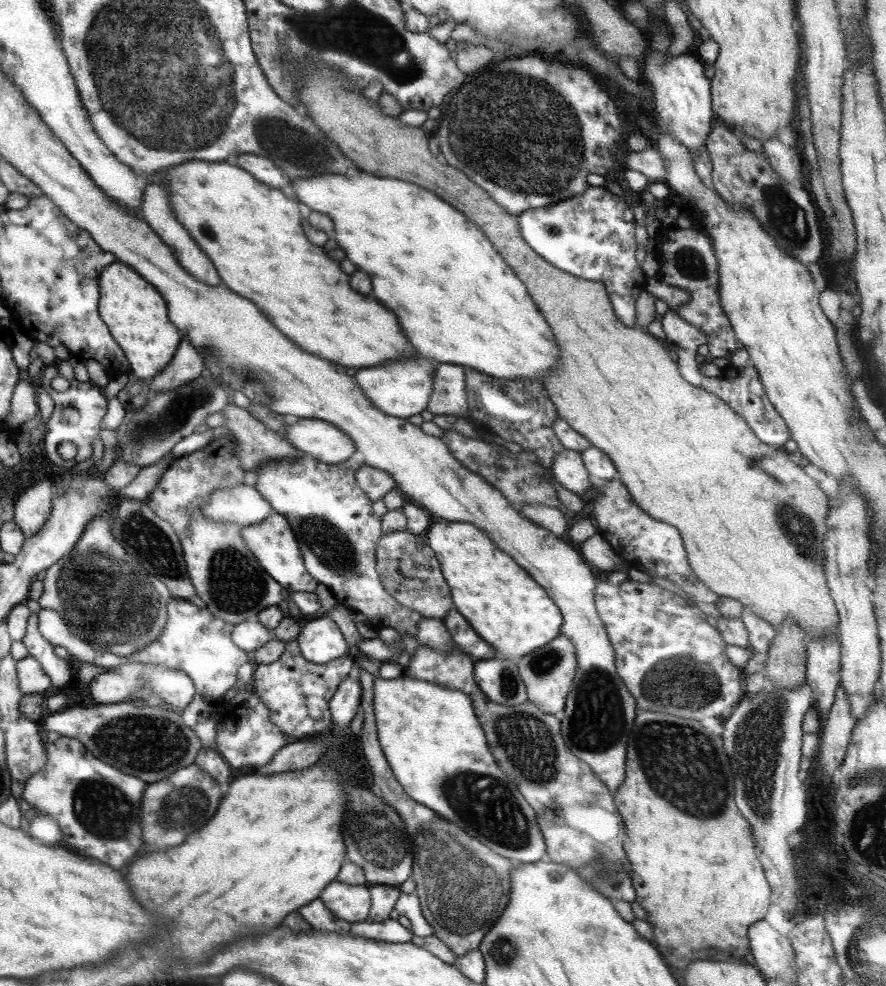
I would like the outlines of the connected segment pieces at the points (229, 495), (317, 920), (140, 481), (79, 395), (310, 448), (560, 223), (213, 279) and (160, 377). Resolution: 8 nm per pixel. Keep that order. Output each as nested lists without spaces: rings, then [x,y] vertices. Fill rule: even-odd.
[[[244,483],[216,490],[210,494],[209,500],[202,504],[202,513],[207,518],[217,522],[238,524],[240,527],[257,524],[265,520],[272,511],[269,503],[257,492],[254,485]]]
[[[312,900],[305,906],[299,907],[297,911],[313,929],[337,934],[347,934],[350,930],[350,923],[335,918],[335,915],[327,910],[320,900]]]
[[[165,453],[157,462],[140,467],[137,476],[125,488],[119,490],[119,493],[123,494],[127,499],[135,501],[147,499],[148,494],[155,488],[159,477],[162,476],[163,471],[169,466],[169,462],[173,458],[169,453]]]
[[[57,363],[49,364],[46,369],[43,370],[43,376],[40,377],[40,384],[42,388],[48,393],[50,398],[54,402],[53,410],[45,422],[45,434],[43,435],[43,450],[45,450],[45,456],[55,464],[55,466],[63,466],[63,468],[71,469],[75,464],[81,463],[83,460],[87,460],[91,456],[93,450],[91,444],[93,440],[99,436],[99,424],[101,424],[101,418],[105,416],[105,409],[107,408],[107,398],[105,397],[102,388],[95,387],[91,382],[79,382],[76,379],[69,380],[70,385],[65,391],[57,392],[51,389],[49,382],[52,378],[58,376]],[[63,408],[75,408],[79,419],[75,423],[69,423],[69,421],[63,417]],[[62,442],[71,442],[75,445],[76,455],[67,460],[61,459],[57,454],[57,445]]]
[[[312,418],[290,419],[283,438],[301,453],[325,464],[342,463],[356,450],[353,441],[336,426]]]
[[[587,185],[586,188],[583,194],[567,198],[565,202],[516,215],[521,238],[551,266],[586,281],[600,282],[619,322],[633,328],[634,304],[646,285],[646,276],[635,260],[633,215],[626,201],[610,193],[605,186]]]
[[[156,181],[148,184],[142,191],[141,207],[139,208],[143,221],[149,225],[149,228],[161,239],[161,242],[164,242],[165,246],[169,247],[171,254],[187,274],[190,274],[199,282],[204,282],[206,286],[213,287],[221,284],[220,276],[211,266],[211,262],[207,260],[207,256],[201,254],[201,250],[195,246],[195,242],[187,234],[187,231],[173,217],[171,207],[169,207],[169,199],[167,199],[167,194],[162,185],[157,184]]]
[[[182,336],[167,366],[159,373],[148,380],[148,387],[153,392],[165,392],[166,390],[177,389],[187,382],[195,380],[204,369],[202,358],[197,351],[189,345],[189,340]]]

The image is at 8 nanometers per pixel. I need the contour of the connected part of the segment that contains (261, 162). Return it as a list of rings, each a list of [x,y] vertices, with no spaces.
[[[238,154],[236,156],[236,165],[241,170],[251,174],[255,180],[274,189],[279,189],[290,182],[287,174],[283,174],[280,168],[277,168],[273,162],[262,156]]]

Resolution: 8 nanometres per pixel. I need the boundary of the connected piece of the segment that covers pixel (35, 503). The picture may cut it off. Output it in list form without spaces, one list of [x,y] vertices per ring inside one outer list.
[[[42,479],[19,495],[14,502],[12,521],[21,529],[24,538],[32,537],[49,518],[55,486],[49,479]]]

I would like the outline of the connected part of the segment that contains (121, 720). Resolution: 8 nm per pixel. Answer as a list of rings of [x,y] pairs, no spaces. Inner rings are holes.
[[[130,702],[107,705],[93,705],[91,708],[68,705],[67,708],[42,719],[46,732],[56,732],[59,737],[75,738],[93,755],[93,758],[113,766],[123,774],[133,775],[143,782],[154,783],[165,777],[173,776],[180,768],[194,764],[197,751],[202,747],[200,740],[188,726],[184,725],[183,716],[161,709],[158,706],[143,704],[139,707]]]

